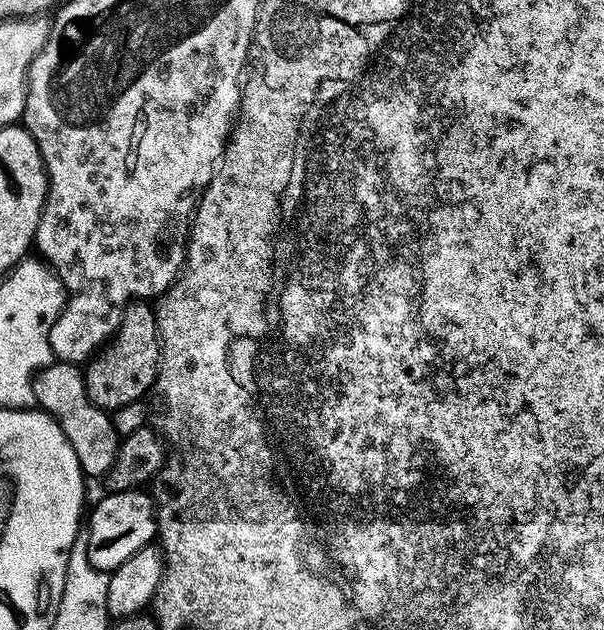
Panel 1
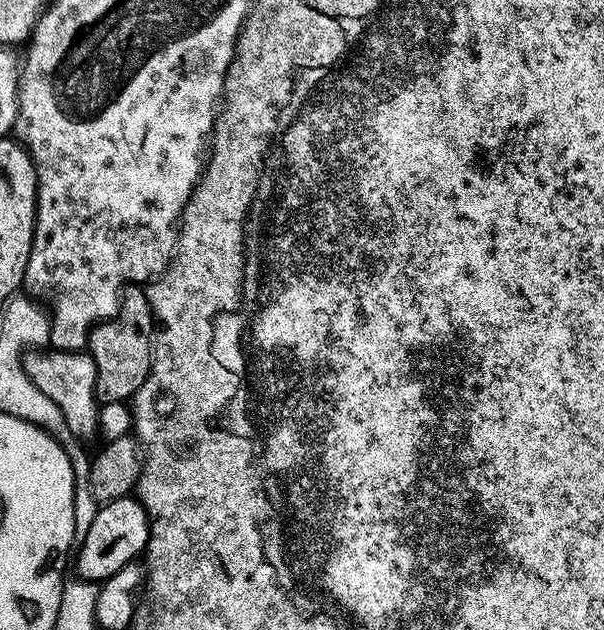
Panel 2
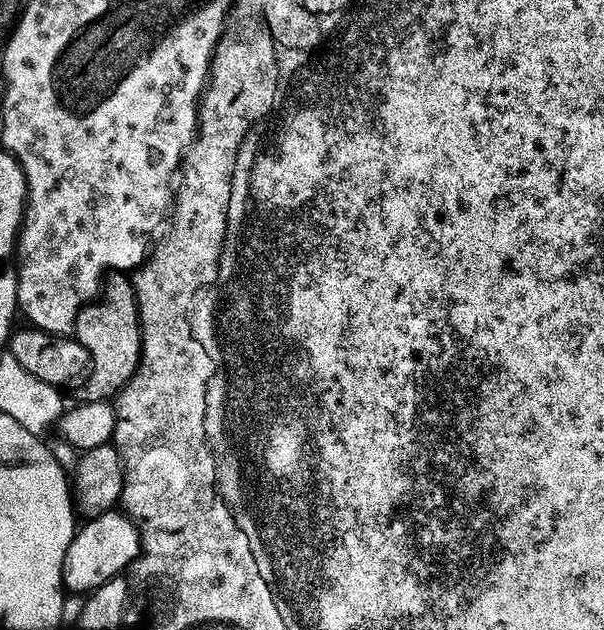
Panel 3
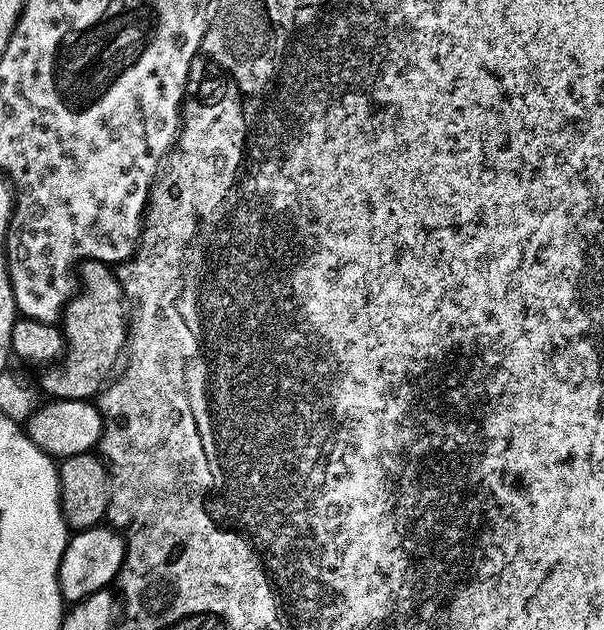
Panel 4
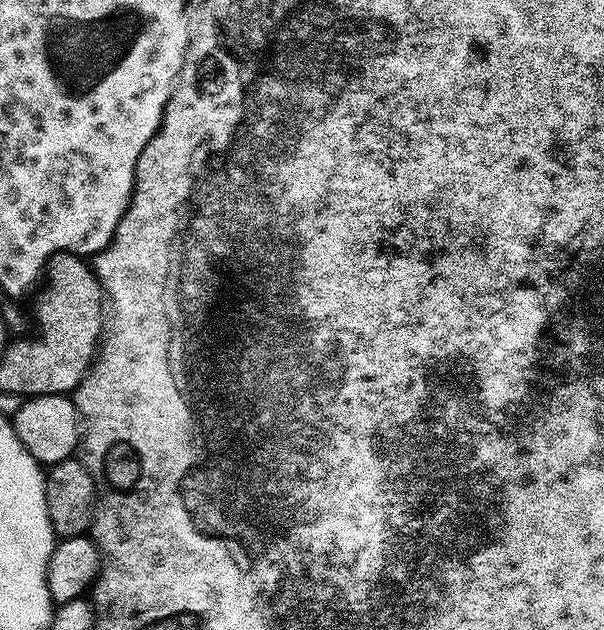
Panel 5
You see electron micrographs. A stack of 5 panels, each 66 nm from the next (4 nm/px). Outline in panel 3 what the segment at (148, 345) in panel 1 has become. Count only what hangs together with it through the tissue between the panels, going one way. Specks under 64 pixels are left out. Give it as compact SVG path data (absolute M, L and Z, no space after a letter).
M135 295L112 296L103 300L95 306L81 308L74 321L75 339L86 346L92 356L87 384L92 395L89 397L96 402L111 401L111 396L118 395L127 384L131 385L144 356L144 327L140 325L140 304Z

